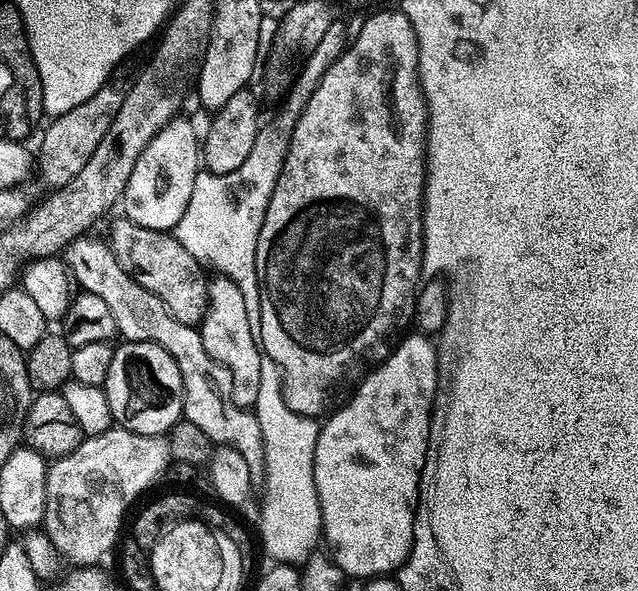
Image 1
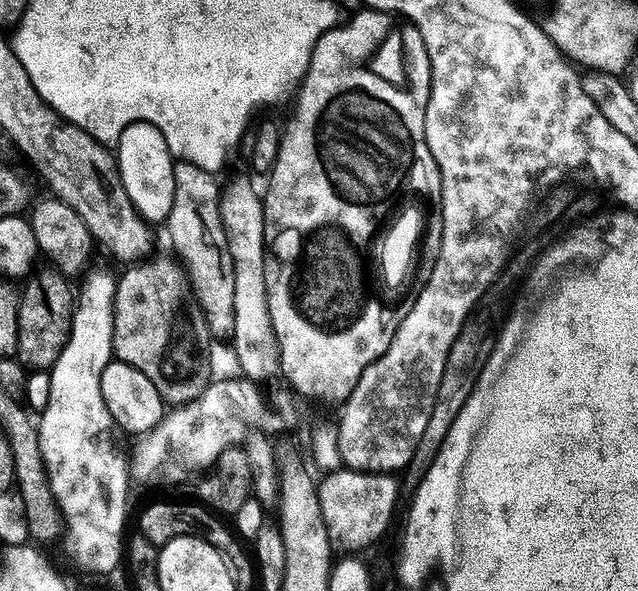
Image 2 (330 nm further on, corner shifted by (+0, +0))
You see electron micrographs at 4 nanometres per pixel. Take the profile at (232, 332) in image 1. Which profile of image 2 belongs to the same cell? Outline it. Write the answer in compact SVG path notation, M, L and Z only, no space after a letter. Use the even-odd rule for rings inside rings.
M183 162L176 164L174 178L174 202L166 221L168 236L172 239L171 251L178 257L187 275L192 295L208 323L209 333L213 337L231 337L235 330L235 266L227 250L226 234L220 218L221 187L216 186L217 177L213 173Z

